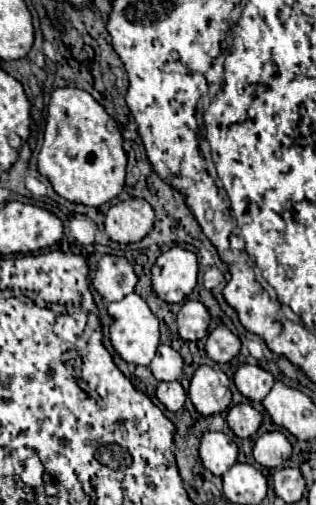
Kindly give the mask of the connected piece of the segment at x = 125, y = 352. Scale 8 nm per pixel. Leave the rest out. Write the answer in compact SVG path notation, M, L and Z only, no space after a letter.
M129 293L125 299L117 303L109 303L107 313L113 319L109 325L109 337L119 357L133 365L149 365L159 345L159 321L151 313L147 303L137 293Z

